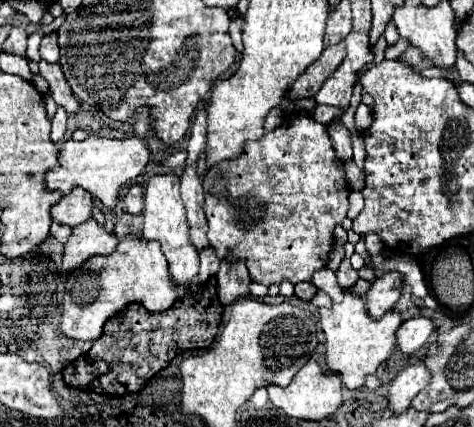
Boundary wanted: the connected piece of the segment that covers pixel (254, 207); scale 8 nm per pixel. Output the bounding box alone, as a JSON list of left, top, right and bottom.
[204,112,348,286]

